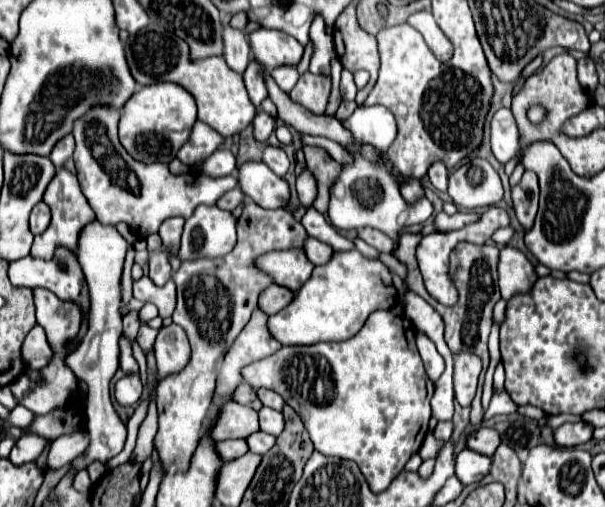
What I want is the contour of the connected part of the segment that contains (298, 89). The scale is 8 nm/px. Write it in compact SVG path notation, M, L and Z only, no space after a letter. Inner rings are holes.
M305 72L289 92L291 100L313 114L325 114L331 94L331 76L313 76Z

